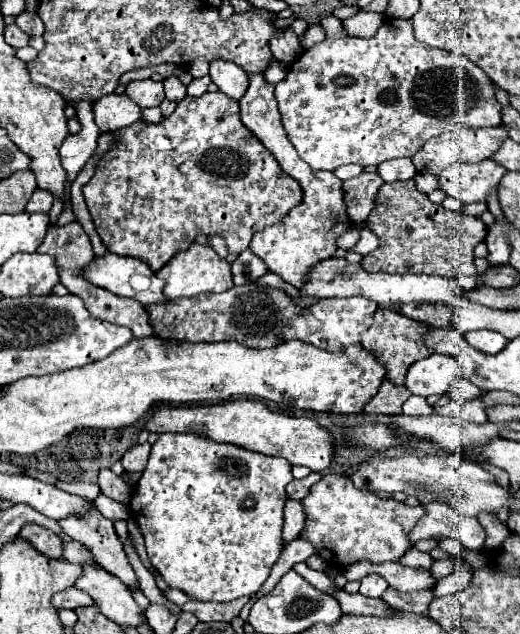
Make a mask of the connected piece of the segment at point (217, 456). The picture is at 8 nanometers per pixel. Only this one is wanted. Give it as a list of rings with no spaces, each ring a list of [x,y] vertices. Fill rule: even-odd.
[[[161,434],[131,496],[131,514],[139,524],[147,556],[167,586],[185,592],[195,602],[227,602],[239,596],[253,596],[267,580],[271,566],[281,552],[285,486],[293,480],[291,464],[285,458],[257,454],[253,450],[213,442],[191,434]]]

